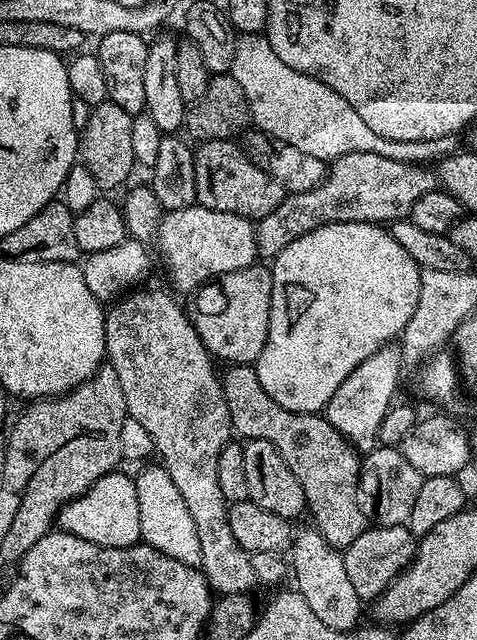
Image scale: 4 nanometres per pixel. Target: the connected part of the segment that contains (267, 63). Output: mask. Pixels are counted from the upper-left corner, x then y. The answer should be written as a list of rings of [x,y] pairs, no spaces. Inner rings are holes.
[[[241,35],[237,39],[230,74],[238,86],[242,86],[251,123],[259,131],[290,146],[298,146],[298,150],[314,154],[314,158],[325,162],[339,161],[341,156],[351,152],[373,152],[409,164],[428,166],[431,160],[439,162],[458,148],[452,138],[387,140],[374,134],[374,130],[370,130],[370,126],[358,118],[358,110],[354,110],[354,106],[342,98],[342,94],[334,94],[330,86],[294,70],[294,66],[286,66],[286,62],[274,54],[270,42],[263,35]]]

